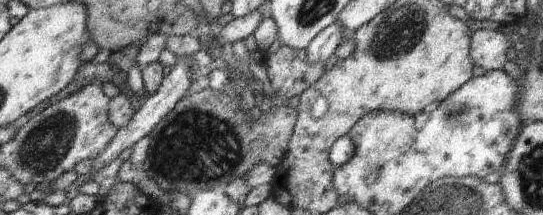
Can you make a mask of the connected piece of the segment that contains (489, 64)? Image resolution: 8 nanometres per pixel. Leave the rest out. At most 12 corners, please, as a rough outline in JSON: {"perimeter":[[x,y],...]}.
{"perimeter":[[499,29],[471,33],[470,57],[485,70],[503,70],[510,46]]}

